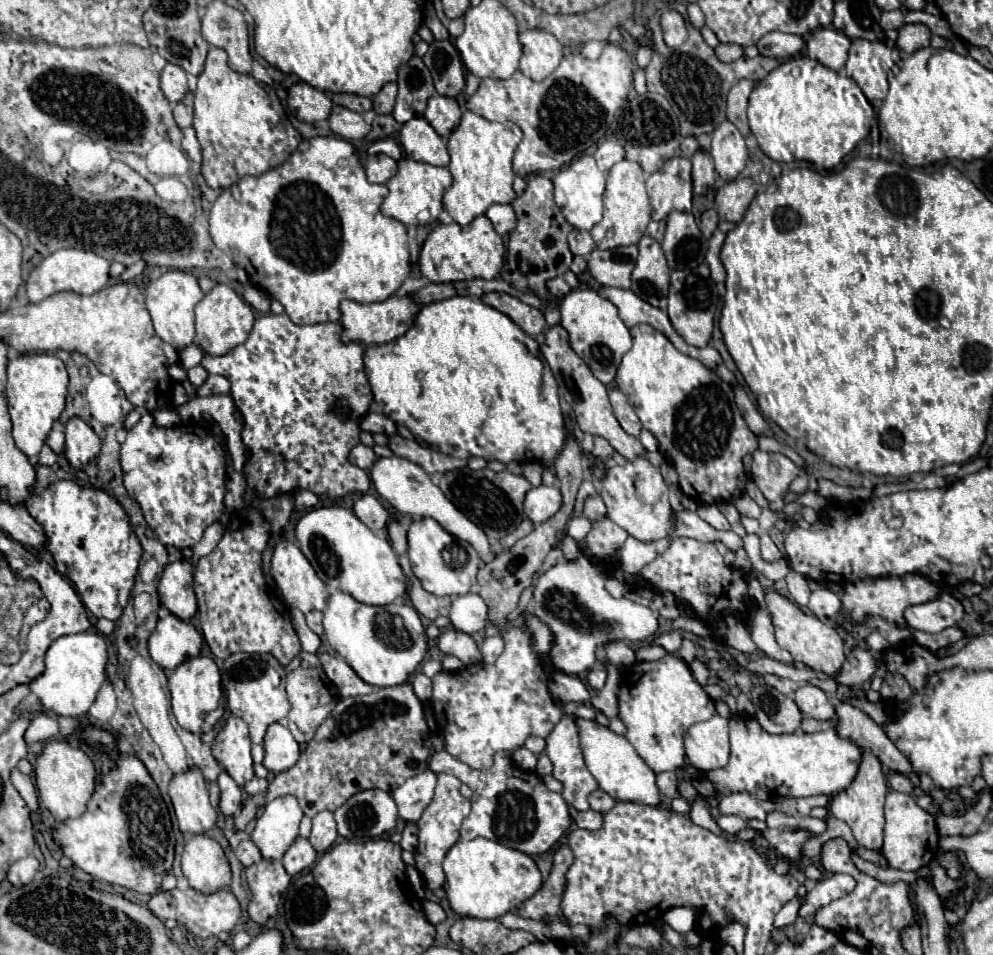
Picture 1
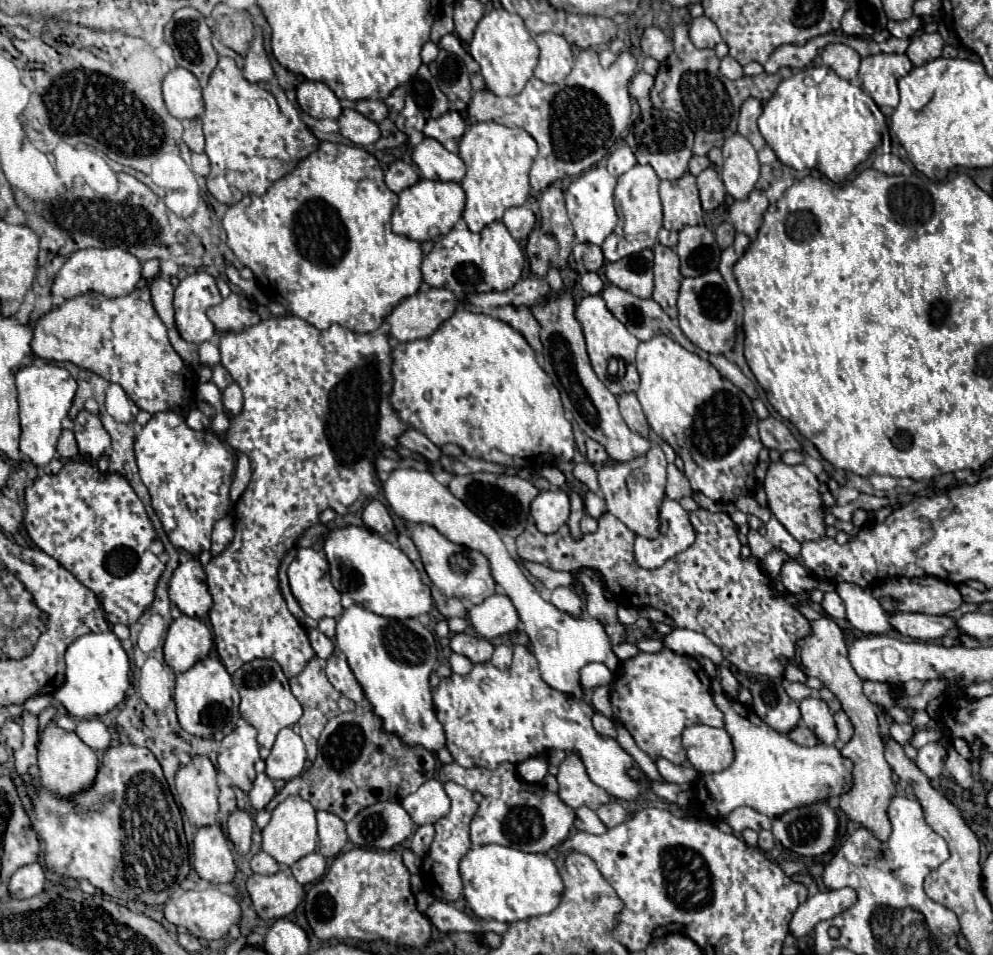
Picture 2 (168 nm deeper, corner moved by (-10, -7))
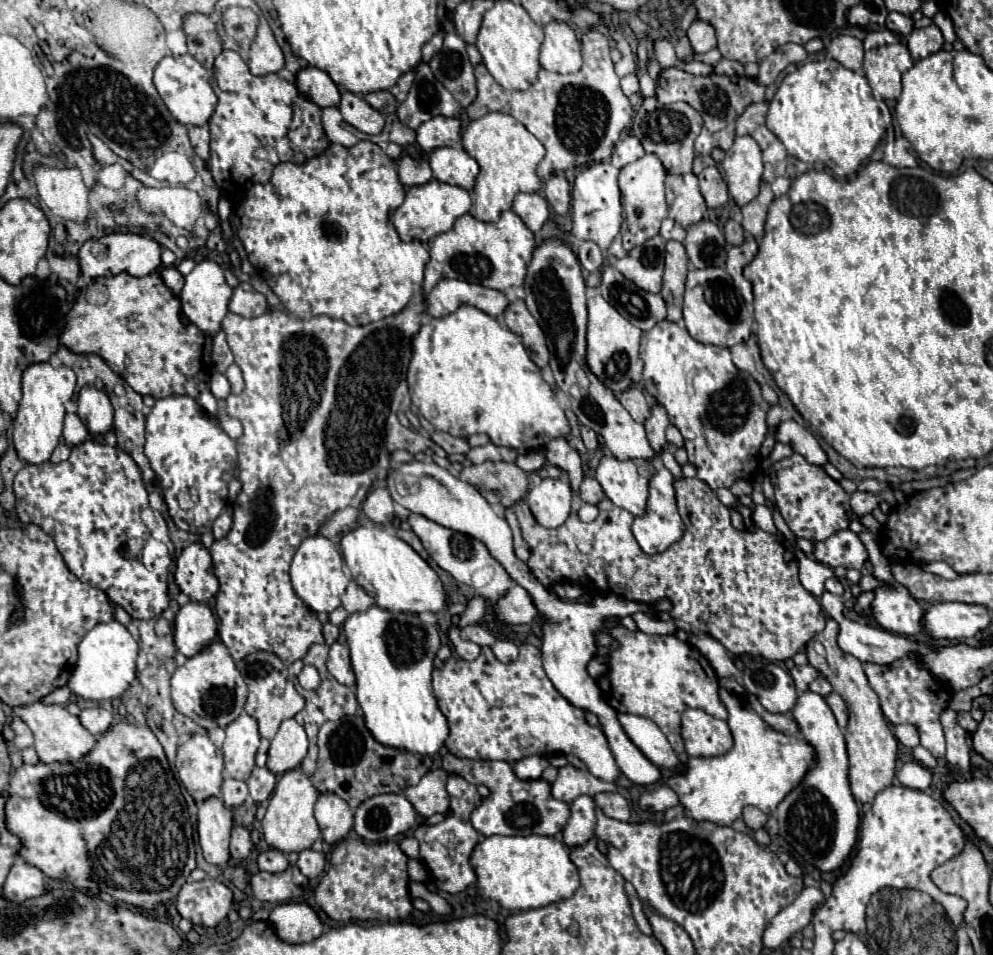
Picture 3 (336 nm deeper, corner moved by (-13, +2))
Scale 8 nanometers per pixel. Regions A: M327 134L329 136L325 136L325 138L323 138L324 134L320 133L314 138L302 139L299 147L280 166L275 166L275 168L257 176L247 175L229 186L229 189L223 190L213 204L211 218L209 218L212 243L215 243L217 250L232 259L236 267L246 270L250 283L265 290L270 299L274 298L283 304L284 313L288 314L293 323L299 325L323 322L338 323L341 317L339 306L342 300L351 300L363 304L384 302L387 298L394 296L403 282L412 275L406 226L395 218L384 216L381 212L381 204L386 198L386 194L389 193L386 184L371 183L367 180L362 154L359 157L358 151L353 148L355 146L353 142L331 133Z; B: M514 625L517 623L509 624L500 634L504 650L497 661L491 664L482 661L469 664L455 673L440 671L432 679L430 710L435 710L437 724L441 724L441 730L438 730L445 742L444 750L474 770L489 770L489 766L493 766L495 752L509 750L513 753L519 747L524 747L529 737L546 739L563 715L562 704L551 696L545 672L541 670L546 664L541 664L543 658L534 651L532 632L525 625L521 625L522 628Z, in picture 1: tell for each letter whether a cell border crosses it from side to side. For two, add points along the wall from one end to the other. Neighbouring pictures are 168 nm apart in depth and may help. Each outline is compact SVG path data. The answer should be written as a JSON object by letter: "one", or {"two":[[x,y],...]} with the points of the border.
{"A":"one","B":"one"}

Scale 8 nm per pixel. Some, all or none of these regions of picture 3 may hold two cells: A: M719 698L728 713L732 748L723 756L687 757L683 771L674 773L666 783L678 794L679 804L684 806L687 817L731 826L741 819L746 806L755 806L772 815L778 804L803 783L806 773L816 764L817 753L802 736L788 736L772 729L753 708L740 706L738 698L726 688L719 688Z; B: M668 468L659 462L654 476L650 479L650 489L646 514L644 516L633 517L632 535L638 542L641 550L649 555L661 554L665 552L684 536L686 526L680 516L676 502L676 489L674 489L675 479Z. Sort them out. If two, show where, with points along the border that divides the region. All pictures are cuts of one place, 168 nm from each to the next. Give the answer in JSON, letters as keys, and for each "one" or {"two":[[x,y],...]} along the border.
{"A":"one","B":"one"}

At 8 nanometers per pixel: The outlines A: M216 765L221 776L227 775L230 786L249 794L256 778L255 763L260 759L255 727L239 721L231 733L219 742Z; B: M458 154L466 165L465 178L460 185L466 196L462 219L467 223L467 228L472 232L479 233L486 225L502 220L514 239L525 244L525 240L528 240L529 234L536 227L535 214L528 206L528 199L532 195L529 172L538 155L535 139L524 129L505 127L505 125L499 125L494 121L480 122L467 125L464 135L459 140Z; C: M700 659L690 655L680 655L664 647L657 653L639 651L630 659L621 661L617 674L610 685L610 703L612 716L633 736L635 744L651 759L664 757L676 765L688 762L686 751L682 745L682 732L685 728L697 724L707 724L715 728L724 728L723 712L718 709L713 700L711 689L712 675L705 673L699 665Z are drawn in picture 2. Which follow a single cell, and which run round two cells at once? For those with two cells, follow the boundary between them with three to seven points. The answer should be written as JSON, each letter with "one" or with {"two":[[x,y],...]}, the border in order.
{"A":"one","B":{"two":[[527,204],[511,206],[504,212],[501,217],[502,219]]},"C":"one"}

